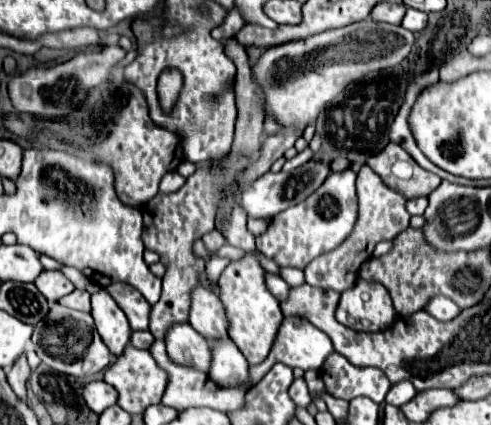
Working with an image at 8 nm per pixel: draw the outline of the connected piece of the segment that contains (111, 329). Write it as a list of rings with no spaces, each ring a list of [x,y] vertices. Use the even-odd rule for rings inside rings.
[[[98,289],[92,295],[92,317],[96,321],[96,329],[102,337],[102,341],[108,345],[108,349],[118,357],[124,353],[124,347],[130,341],[132,329],[126,321],[126,315],[122,309],[118,309],[118,303],[110,297],[106,289]]]

